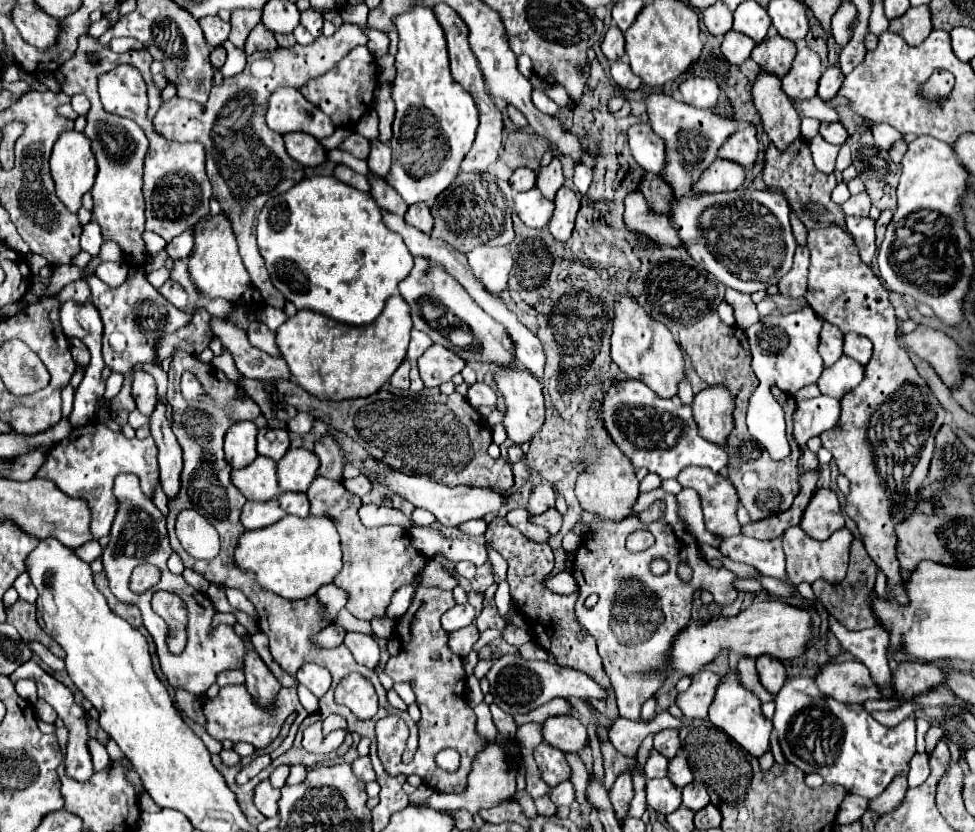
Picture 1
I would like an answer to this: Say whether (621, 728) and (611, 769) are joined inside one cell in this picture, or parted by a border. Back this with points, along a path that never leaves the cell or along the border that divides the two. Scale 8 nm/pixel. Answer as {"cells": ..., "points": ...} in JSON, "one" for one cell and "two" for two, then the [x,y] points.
{"cells":"two","points":[[608,727],[609,739],[611,743],[614,745],[615,749],[619,753],[622,753],[625,757],[635,758]]}

